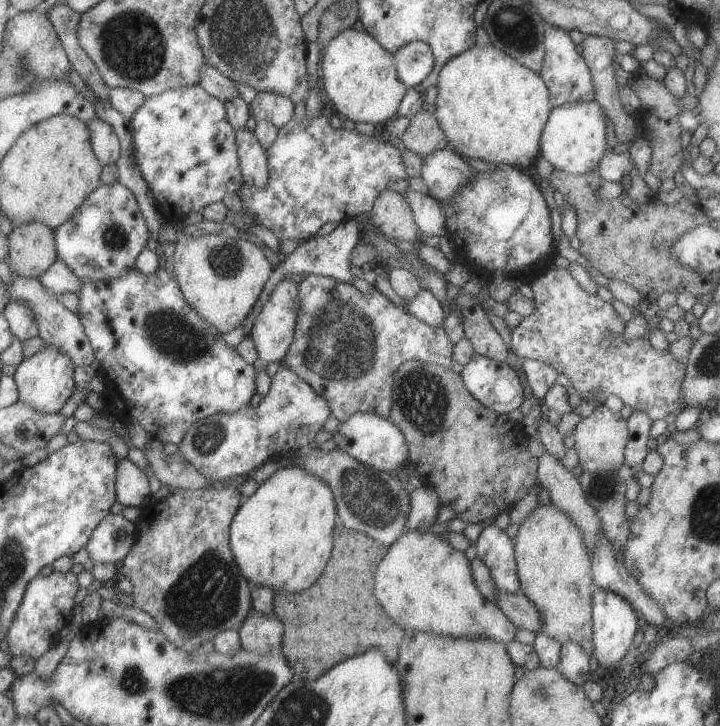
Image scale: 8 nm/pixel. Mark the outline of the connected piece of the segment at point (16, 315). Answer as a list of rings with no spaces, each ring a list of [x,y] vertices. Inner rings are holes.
[[[10,299],[5,306],[3,315],[8,321],[12,334],[22,342],[39,336],[38,323],[27,302]]]

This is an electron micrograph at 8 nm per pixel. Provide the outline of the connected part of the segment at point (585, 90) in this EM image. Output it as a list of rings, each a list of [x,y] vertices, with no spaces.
[[[545,25],[545,59],[541,73],[542,80],[549,90],[549,101],[553,108],[575,103],[590,102],[595,99],[595,88],[590,67],[586,64],[583,55],[576,51],[576,45],[570,39],[569,32]]]

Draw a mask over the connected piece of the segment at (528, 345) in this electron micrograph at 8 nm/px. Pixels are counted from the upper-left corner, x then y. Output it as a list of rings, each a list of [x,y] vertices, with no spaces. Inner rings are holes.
[[[552,267],[543,271],[534,282],[531,283],[534,293],[534,314],[527,316],[519,326],[511,330],[511,350],[521,359],[532,359],[552,365],[559,374],[565,374],[571,380],[572,386],[585,399],[594,393],[596,407],[600,406],[608,395],[619,396],[624,404],[632,406],[633,410],[645,410],[654,421],[664,419],[670,413],[677,415],[683,409],[683,397],[681,396],[681,384],[684,378],[685,365],[679,363],[668,350],[666,353],[656,351],[649,341],[633,340],[626,350],[620,354],[616,352],[604,352],[604,330],[610,330],[610,334],[622,334],[624,321],[620,320],[612,304],[601,297],[586,292],[572,273],[563,267]]]

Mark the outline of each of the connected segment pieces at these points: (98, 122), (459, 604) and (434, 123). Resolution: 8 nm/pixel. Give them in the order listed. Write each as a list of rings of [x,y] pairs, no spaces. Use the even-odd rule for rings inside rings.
[[[100,117],[87,122],[93,151],[102,165],[111,165],[121,157],[121,144],[114,128]]]
[[[405,531],[389,547],[386,556],[380,561],[375,572],[374,594],[389,617],[406,631],[413,630],[426,634],[448,635],[457,639],[461,637],[482,637],[505,645],[514,641],[517,628],[500,610],[495,600],[484,597],[476,586],[470,561],[463,552],[448,544],[440,534]]]
[[[422,109],[411,118],[410,126],[401,136],[406,149],[421,157],[450,147],[438,119],[427,109]]]

